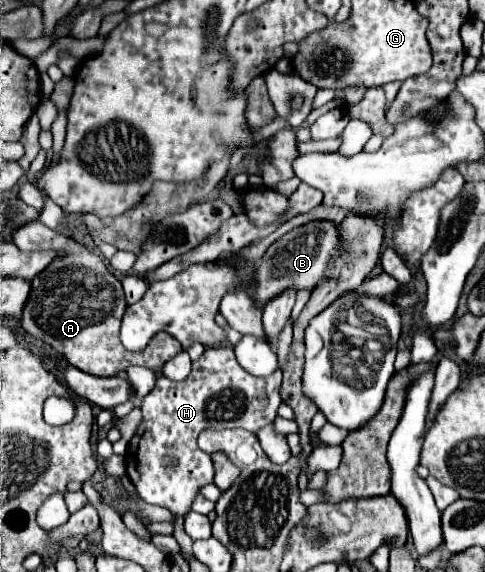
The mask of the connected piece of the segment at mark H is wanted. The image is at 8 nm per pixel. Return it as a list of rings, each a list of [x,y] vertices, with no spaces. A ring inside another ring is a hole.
[[[229,346],[207,348],[203,356],[193,362],[191,374],[181,382],[159,376],[155,388],[143,398],[143,420],[125,456],[127,476],[137,496],[147,504],[165,506],[173,516],[185,516],[199,490],[213,482],[211,456],[197,448],[199,432],[205,428],[249,428],[249,432],[255,434],[273,422],[275,410],[281,404],[279,386],[281,370],[267,378],[249,376]],[[163,456],[173,456],[177,466],[165,466]]]

